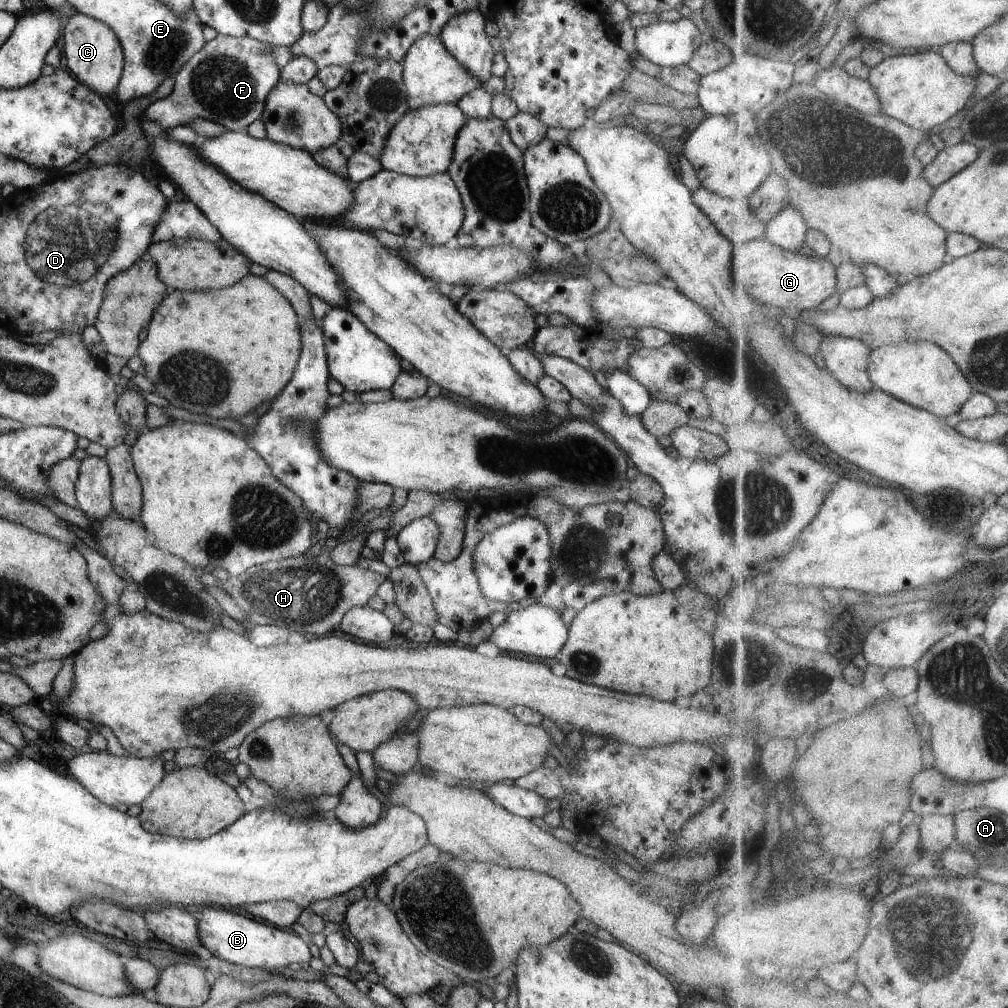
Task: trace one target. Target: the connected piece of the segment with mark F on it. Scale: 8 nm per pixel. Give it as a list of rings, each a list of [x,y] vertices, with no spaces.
[[[216,36],[176,72],[172,92],[150,104],[140,117],[144,121],[159,122],[167,129],[190,125],[196,119],[206,119],[221,124],[228,131],[246,133],[251,122],[261,120],[268,93],[281,81],[281,66],[276,62],[273,50],[270,43],[252,37]]]

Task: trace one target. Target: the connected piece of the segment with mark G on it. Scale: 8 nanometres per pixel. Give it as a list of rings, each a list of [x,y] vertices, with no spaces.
[[[768,238],[738,243],[733,248],[731,275],[738,290],[747,289],[764,304],[788,313],[804,314],[815,311],[822,302],[839,292],[839,272],[836,264],[820,255],[807,256],[800,251],[789,251]]]

